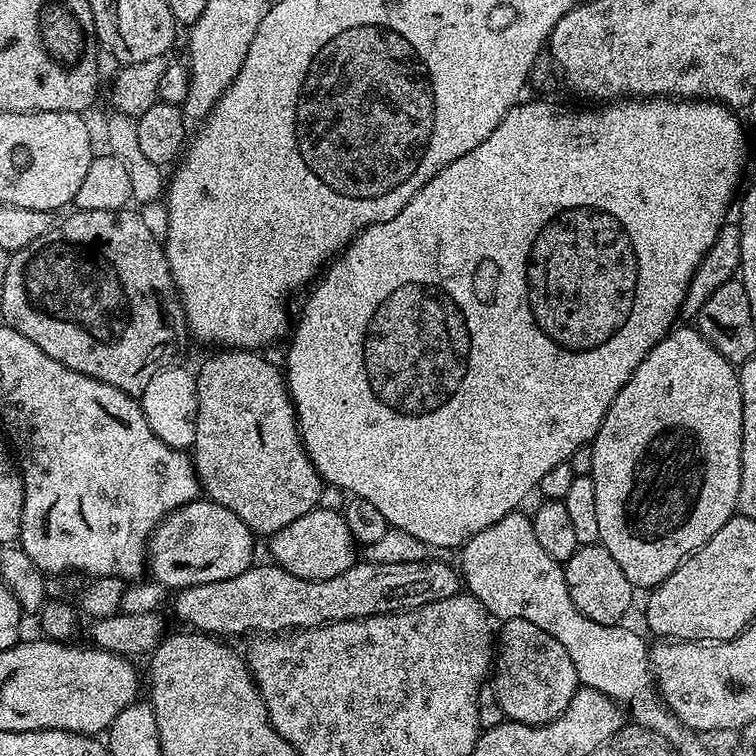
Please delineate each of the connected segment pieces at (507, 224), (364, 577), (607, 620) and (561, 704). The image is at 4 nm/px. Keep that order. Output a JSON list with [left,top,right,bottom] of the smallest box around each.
[[286,96,748,550],[172,559,462,638],[563,544,634,624],[494,618,581,725]]

